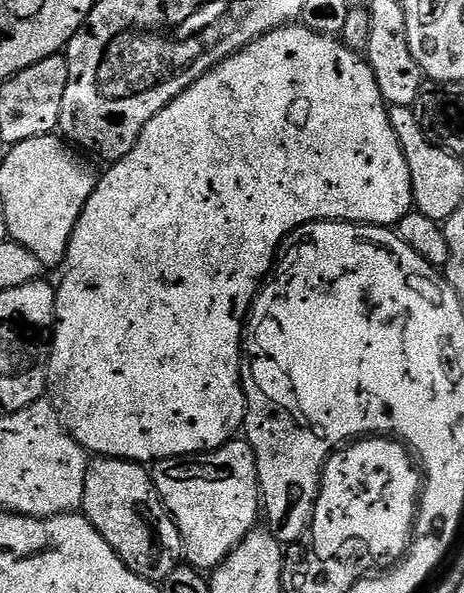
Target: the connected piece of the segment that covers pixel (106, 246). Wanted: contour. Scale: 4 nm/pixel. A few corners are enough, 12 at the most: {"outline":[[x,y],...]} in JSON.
{"outline":[[282,26],[95,183],[49,398],[91,456],[243,430],[288,234],[398,227],[362,53]]}

